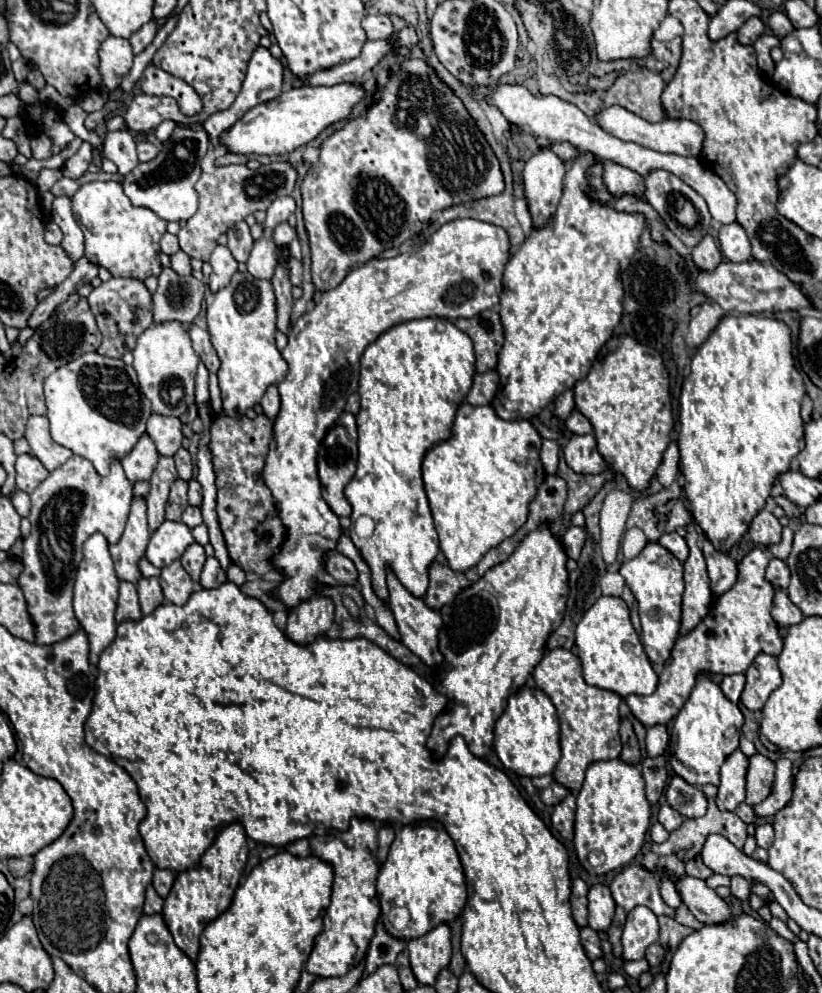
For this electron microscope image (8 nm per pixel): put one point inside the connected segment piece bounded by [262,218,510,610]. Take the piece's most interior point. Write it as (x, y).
(456, 273)

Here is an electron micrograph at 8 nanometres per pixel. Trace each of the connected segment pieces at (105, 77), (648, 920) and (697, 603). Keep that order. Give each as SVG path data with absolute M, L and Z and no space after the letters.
M108 36L100 46L100 72L102 72L102 90L112 92L120 86L122 76L132 68L132 46L126 38Z
M636 906L628 912L626 924L622 930L622 948L624 960L642 960L650 944L658 942L660 926L656 914L646 906Z
M694 524L686 526L686 544L690 554L684 562L684 600L682 600L682 628L680 634L690 632L710 610L712 592L710 592L710 578L706 572L706 562L702 550L698 548L698 534Z

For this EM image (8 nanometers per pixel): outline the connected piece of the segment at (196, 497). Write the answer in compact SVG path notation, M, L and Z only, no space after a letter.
M190 480L188 482L190 484L190 488L188 488L188 502L190 502L190 506L202 506L202 488L200 488L200 484L198 484L198 480Z

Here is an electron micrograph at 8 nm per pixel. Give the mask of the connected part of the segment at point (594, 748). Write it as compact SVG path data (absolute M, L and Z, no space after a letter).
M554 648L544 654L540 664L532 672L536 688L540 688L556 706L560 722L560 748L562 758L556 764L554 780L566 786L570 792L578 792L584 782L586 768L596 760L612 760L620 756L618 736L618 702L620 696L610 690L588 686L582 678L582 666L576 654L566 648Z

